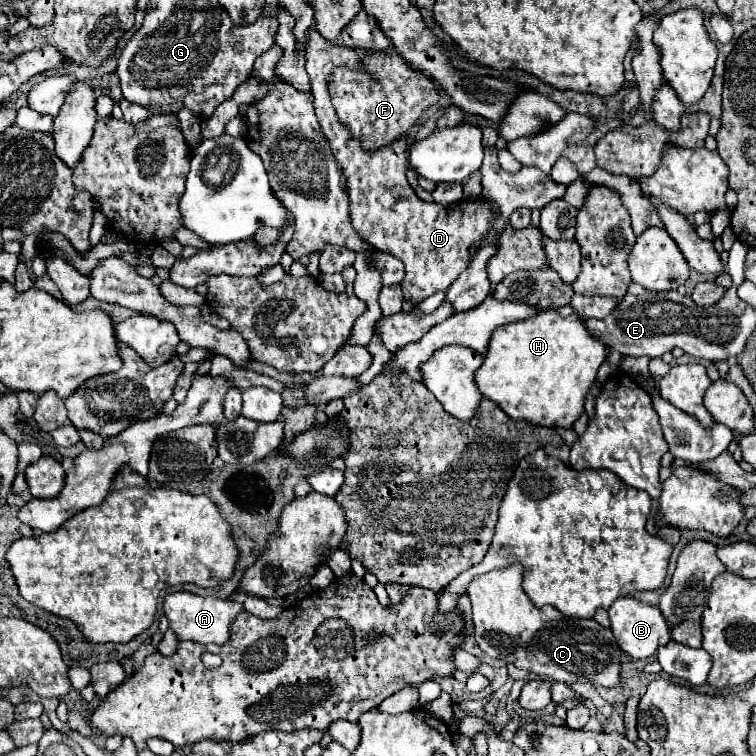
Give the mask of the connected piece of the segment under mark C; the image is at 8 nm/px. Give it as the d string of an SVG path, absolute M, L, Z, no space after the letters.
M520 564L474 576L468 586L468 596L472 602L474 638L488 656L560 682L590 682L606 688L620 682L622 652L612 638L612 630L602 628L592 618L568 618L554 606L544 606L542 610L532 606L522 590Z

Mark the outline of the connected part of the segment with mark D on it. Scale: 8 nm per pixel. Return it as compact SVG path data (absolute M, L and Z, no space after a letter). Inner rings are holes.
M312 28L308 32L306 46L306 72L312 84L310 92L314 96L318 124L322 128L322 134L328 138L330 148L346 176L346 188L350 198L350 222L354 230L376 250L392 254L404 262L406 278L402 280L402 290L408 300L420 302L438 290L446 292L448 286L460 276L460 272L466 270L470 262L468 246L480 244L480 238L488 232L488 226L492 226L496 218L496 210L484 200L462 200L454 204L452 210L436 202L422 202L406 180L408 168L402 166L408 164L408 134L400 136L384 148L378 148L372 154L362 150L360 140L354 138L352 132L338 120L336 110L330 104L330 94L326 88L328 78L332 70L340 66L360 70L362 58L352 48L324 40L316 32L316 28Z

